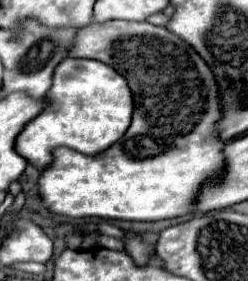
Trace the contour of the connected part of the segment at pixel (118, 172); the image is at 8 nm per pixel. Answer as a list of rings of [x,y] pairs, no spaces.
[[[109,20],[109,22],[103,22],[103,24],[93,22],[87,28],[79,28],[69,54],[75,56],[75,58],[93,58],[93,60],[99,60],[99,62],[115,68],[129,84],[129,90],[131,90],[133,100],[135,100],[135,110],[133,110],[131,126],[127,128],[123,138],[119,142],[115,142],[111,148],[107,148],[107,150],[103,150],[103,152],[95,154],[95,156],[85,156],[85,154],[79,154],[79,152],[75,152],[71,148],[55,148],[51,152],[53,162],[47,168],[41,170],[41,176],[37,180],[41,206],[49,214],[67,216],[67,218],[101,218],[101,220],[131,220],[131,222],[133,220],[137,220],[137,222],[157,222],[157,220],[177,218],[177,216],[183,216],[183,214],[191,212],[191,202],[193,202],[193,198],[197,194],[197,188],[201,188],[201,184],[207,178],[219,174],[221,168],[223,168],[223,154],[221,154],[223,142],[215,136],[215,130],[213,130],[215,120],[219,120],[219,98],[217,98],[219,94],[217,94],[217,86],[213,82],[213,76],[211,76],[211,70],[207,68],[207,64],[203,64],[199,54],[189,44],[179,40],[179,36],[171,34],[167,28],[153,26],[149,22],[125,22],[125,20]]]

